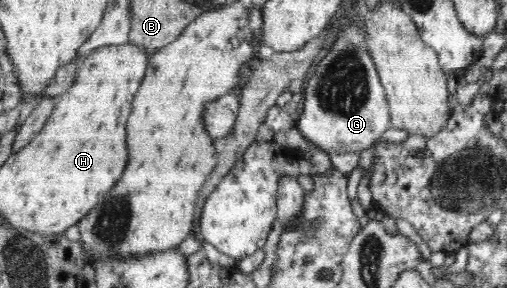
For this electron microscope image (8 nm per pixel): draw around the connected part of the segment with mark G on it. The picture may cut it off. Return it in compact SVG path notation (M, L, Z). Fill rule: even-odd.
M353 20L339 31L328 54L315 67L313 77L306 82L303 112L294 125L301 135L316 145L322 152L354 151L361 152L373 145L392 125L389 116L389 104L385 98L385 88L381 84L375 62L367 52L365 28L356 25Z

